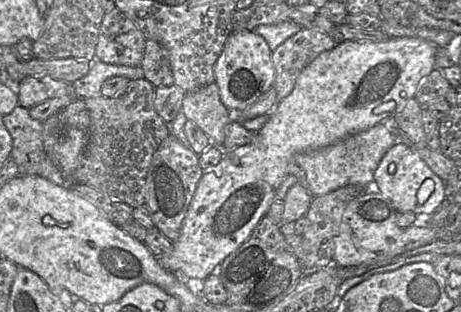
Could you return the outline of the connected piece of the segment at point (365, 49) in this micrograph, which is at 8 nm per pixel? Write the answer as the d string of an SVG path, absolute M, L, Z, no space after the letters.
M400 37L389 38L382 42L356 42L345 41L337 44L333 49L324 51L319 54L309 65L307 65L298 76L293 91L283 100L279 101L271 113L265 125L256 132L256 135L251 143L247 145L238 146L231 151L224 151L224 156L220 162L213 168L203 172L201 179L198 182L192 200L188 206L186 216L182 222L178 238L172 242L172 250L169 254L156 257L160 264L166 270L181 276L184 279L200 279L205 280L209 275L216 272L225 258L235 251L242 243L244 243L251 235L260 220L267 214L269 206L271 205L275 194L287 175L286 168L290 160L296 154L308 152L324 148L333 143L339 142L348 136L354 135L358 132L365 131L377 123L380 123L384 118L394 116L407 100L413 98L418 86L435 68L437 46L425 39L419 37Z

